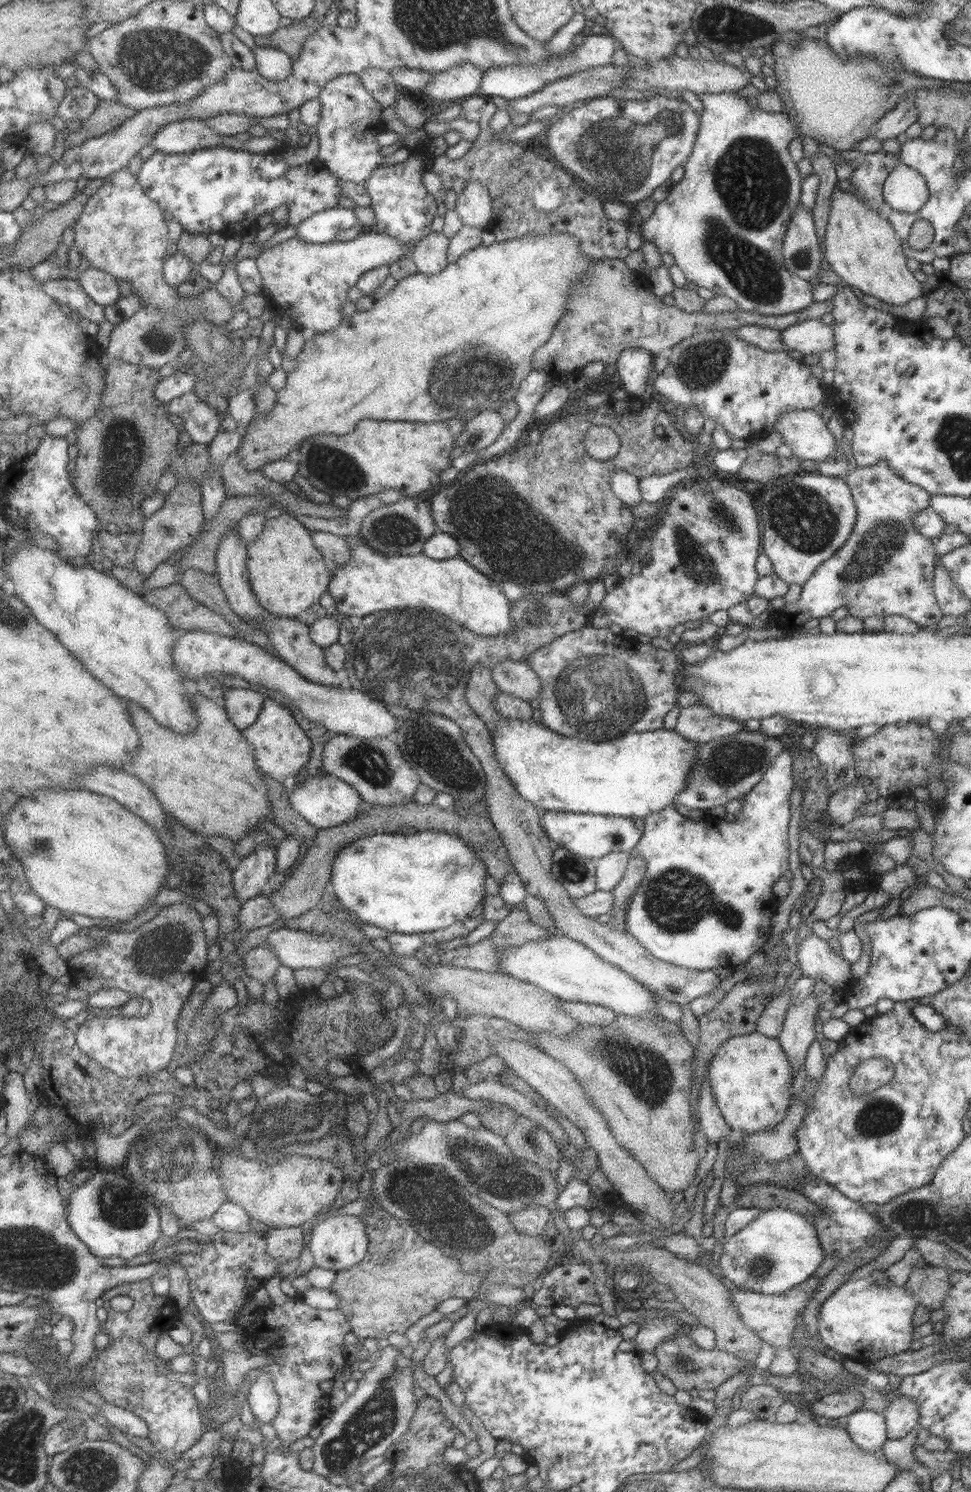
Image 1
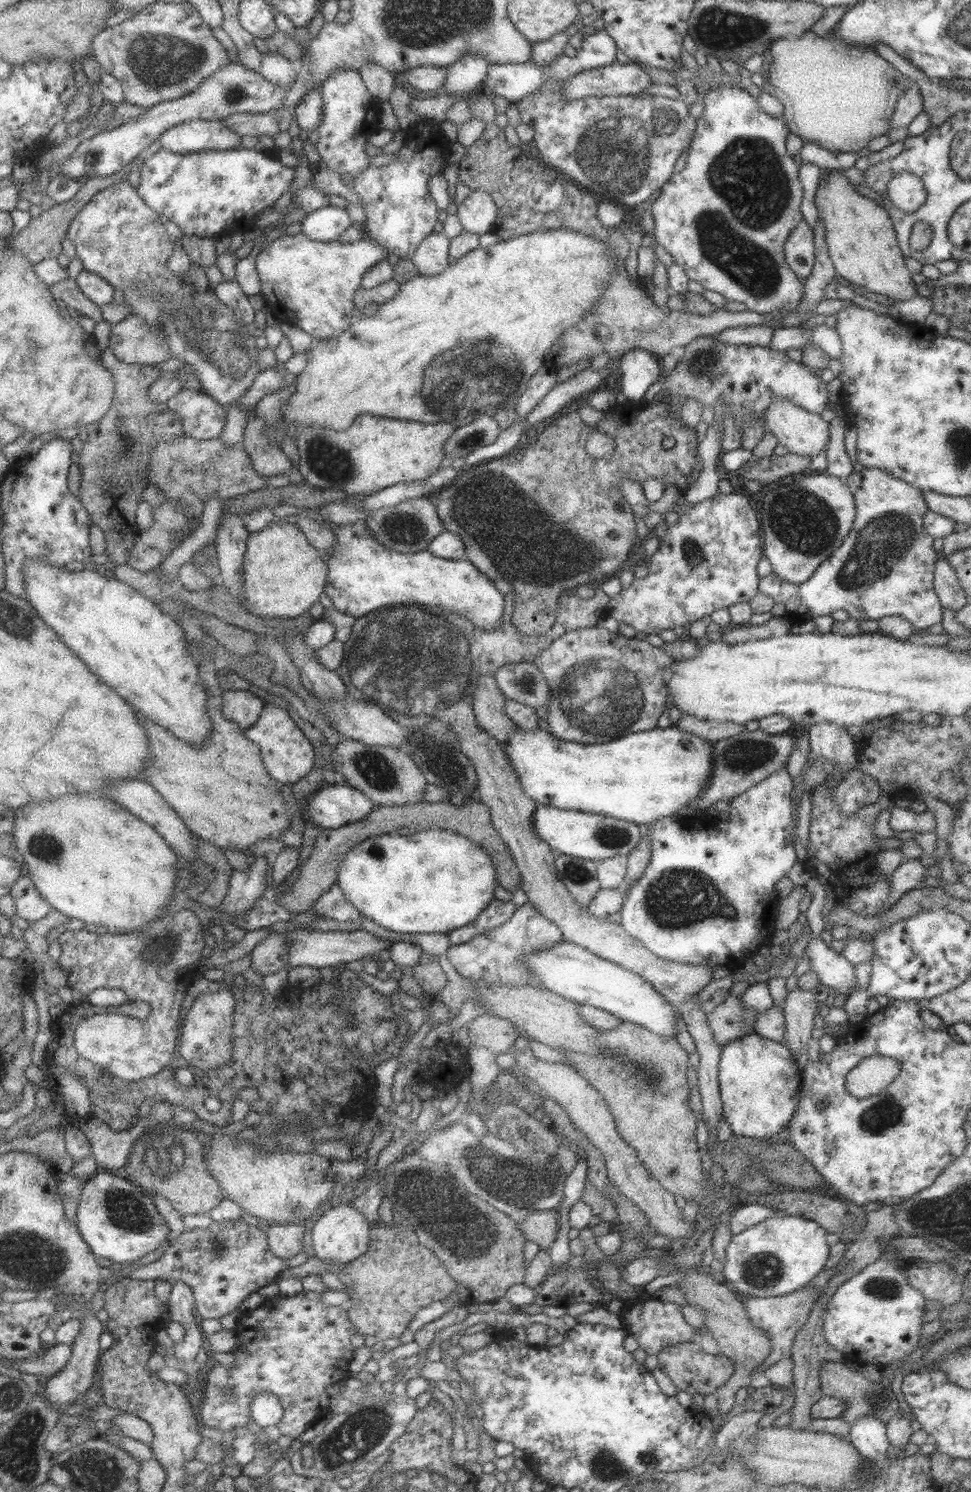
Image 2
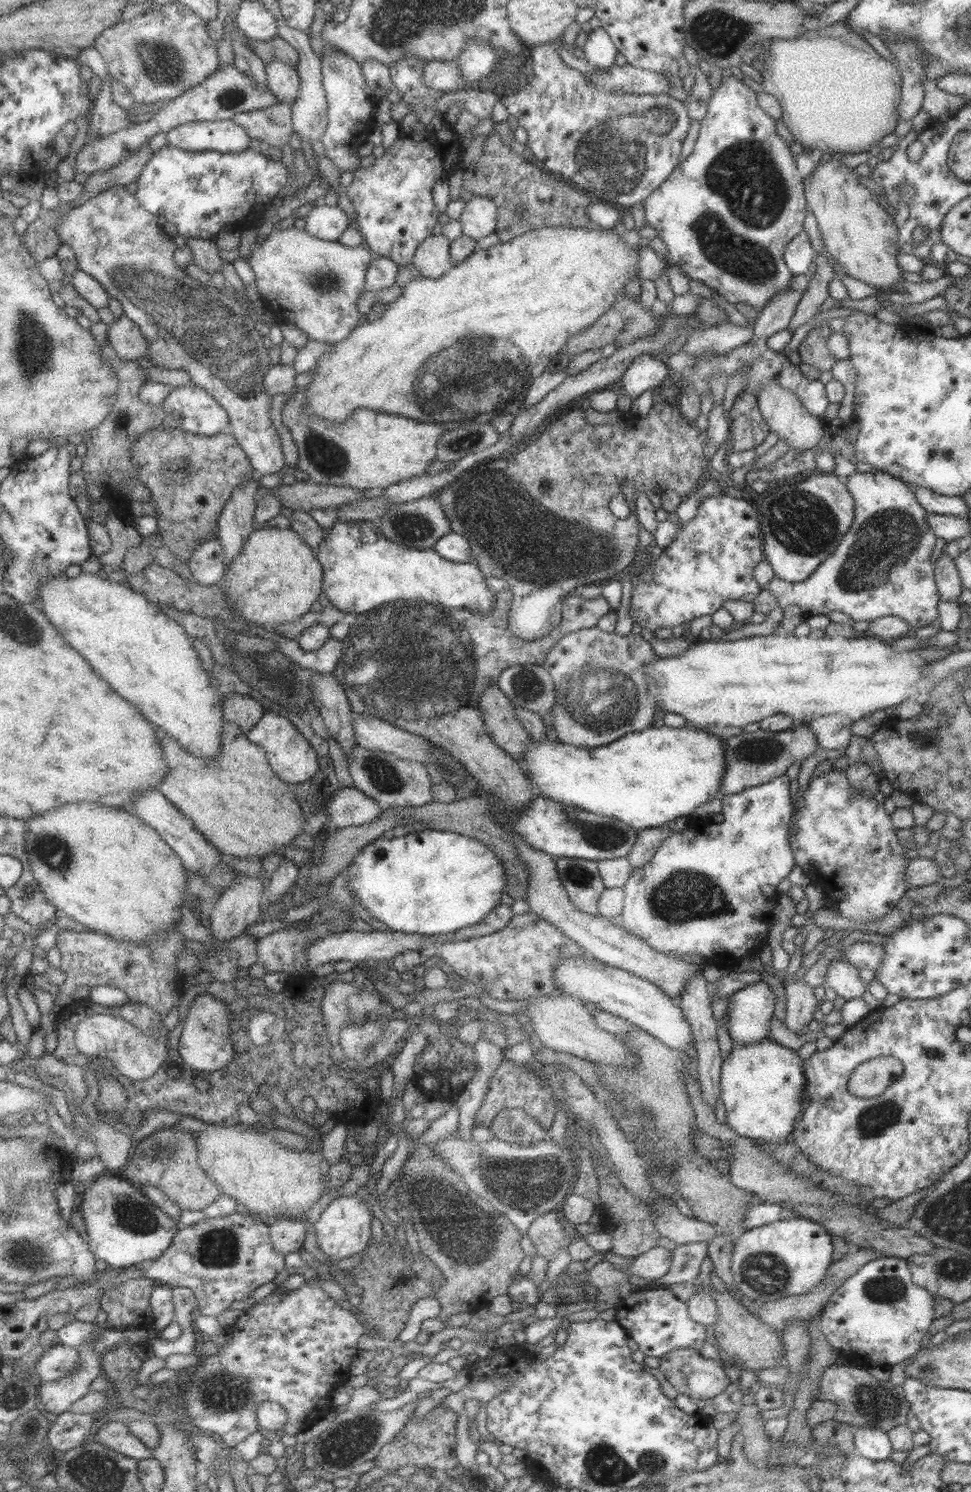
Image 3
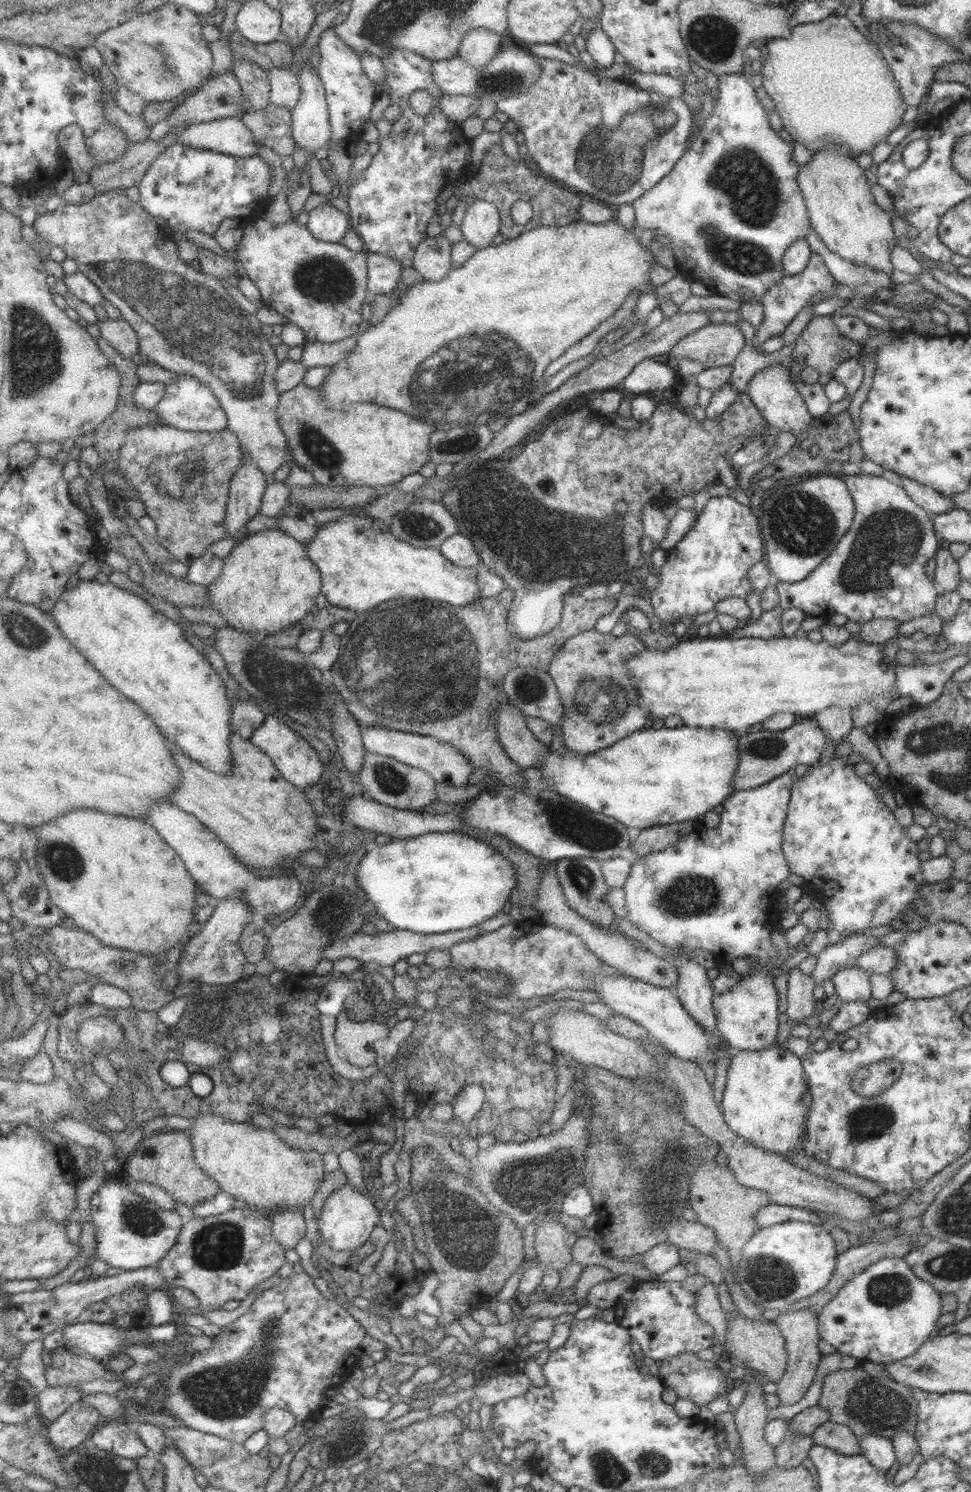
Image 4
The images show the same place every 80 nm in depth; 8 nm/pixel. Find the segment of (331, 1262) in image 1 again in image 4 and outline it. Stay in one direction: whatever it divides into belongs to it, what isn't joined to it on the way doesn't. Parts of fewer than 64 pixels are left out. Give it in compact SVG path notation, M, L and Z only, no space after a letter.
M347 1182L333 1191L326 1199L318 1223L321 1238L325 1245L334 1250L354 1250L361 1246L371 1236L373 1226L377 1224L378 1208L365 1194L357 1191Z

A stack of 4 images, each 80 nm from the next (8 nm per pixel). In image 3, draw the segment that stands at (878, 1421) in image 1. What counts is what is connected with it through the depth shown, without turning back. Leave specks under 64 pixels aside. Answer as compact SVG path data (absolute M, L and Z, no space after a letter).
M859 1427L852 1432L854 1453L873 1462L890 1459L892 1446L886 1432L875 1427Z

